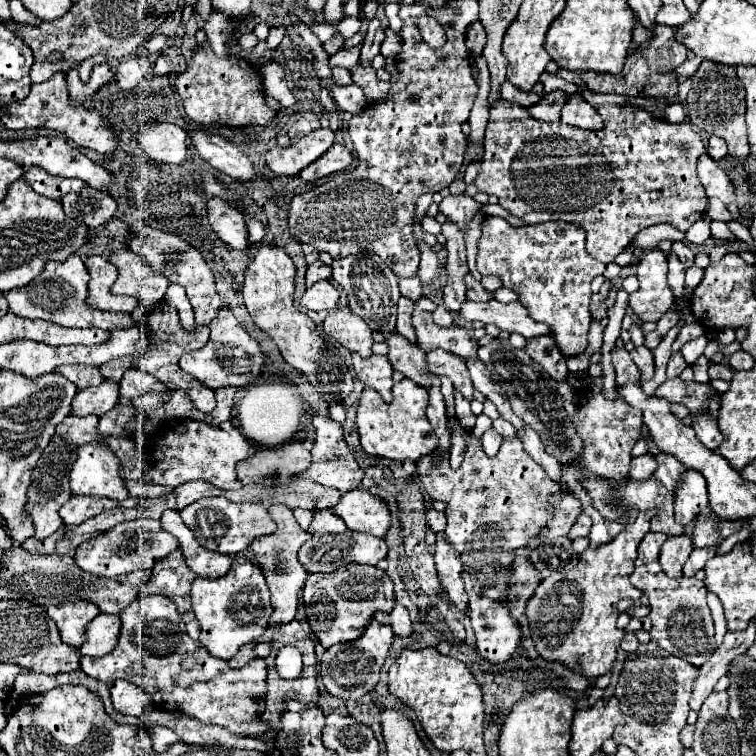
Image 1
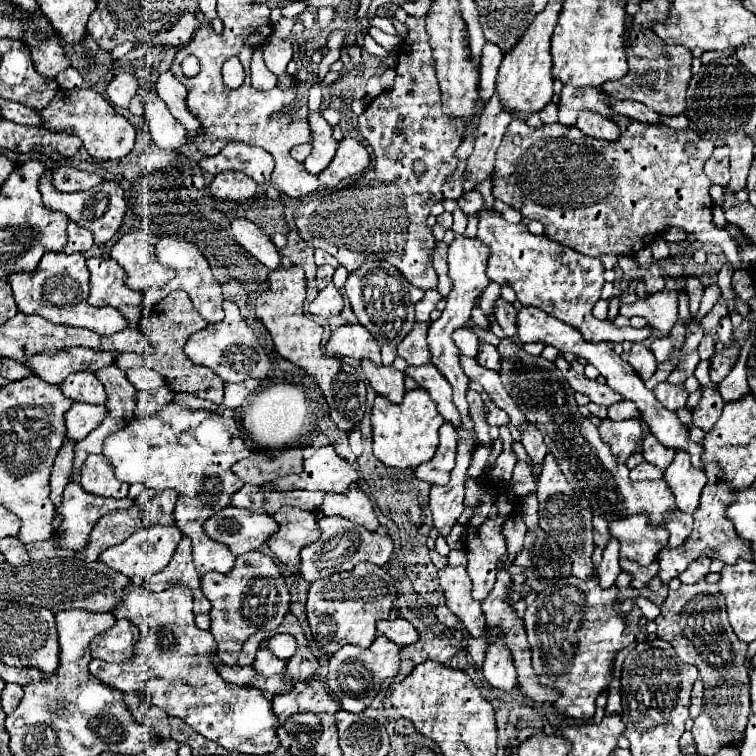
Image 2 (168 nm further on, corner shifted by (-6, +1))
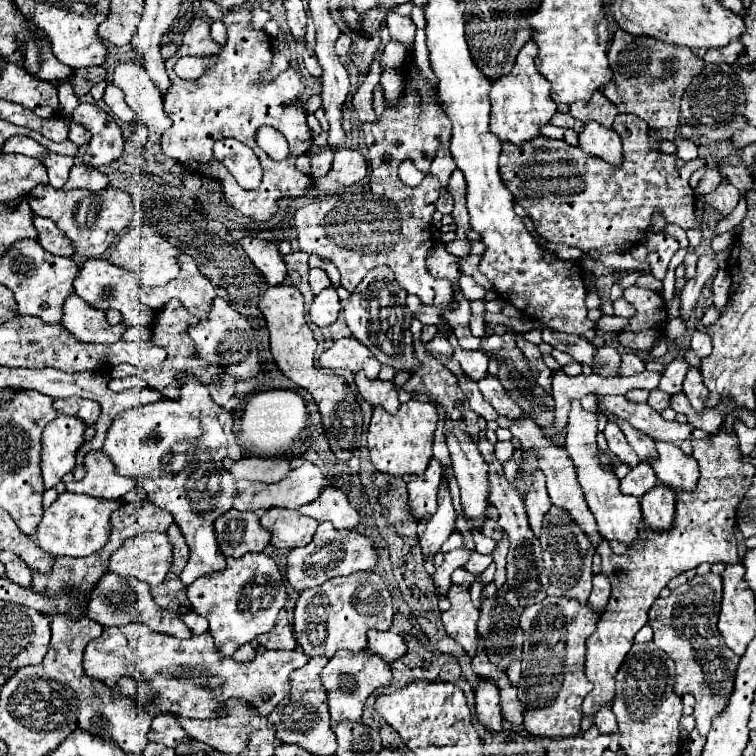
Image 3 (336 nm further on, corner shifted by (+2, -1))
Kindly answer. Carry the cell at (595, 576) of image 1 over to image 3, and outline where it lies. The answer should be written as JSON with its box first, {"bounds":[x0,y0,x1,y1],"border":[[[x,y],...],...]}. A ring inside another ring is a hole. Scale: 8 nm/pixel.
{"bounds":[518,596,600,736],"border":[[[548,596],[540,604],[524,608],[520,628],[524,634],[522,646],[522,678],[518,682],[518,698],[528,708],[524,728],[534,736],[576,736],[582,722],[582,700],[592,690],[592,682],[584,674],[586,638],[592,634],[600,616],[590,604],[580,604],[576,598]]]}

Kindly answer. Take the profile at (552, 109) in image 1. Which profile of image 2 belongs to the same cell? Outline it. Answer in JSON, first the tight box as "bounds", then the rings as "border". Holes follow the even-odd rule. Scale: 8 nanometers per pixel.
{"bounds":[558,86,614,126],"border":[[[564,86],[562,88],[562,98],[558,104],[558,116],[560,124],[566,126],[576,126],[576,116],[580,110],[592,110],[602,114],[604,118],[612,118],[614,112],[610,108],[608,98],[602,94],[598,88],[572,88]]]}

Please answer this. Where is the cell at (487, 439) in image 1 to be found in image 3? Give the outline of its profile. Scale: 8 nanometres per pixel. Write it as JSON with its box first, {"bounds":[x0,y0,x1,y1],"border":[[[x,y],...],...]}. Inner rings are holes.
{"bounds":[496,442,514,464],"border":[[[496,442],[496,458],[500,464],[506,464],[514,454],[512,442]]]}

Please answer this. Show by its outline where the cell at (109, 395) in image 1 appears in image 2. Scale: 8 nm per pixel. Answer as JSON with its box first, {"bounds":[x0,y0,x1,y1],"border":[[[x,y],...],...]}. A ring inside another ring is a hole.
{"bounds":[64,404,104,444],"border":[[[72,404],[70,410],[64,414],[66,424],[66,440],[72,440],[74,444],[84,440],[98,424],[104,420],[104,406],[94,404]]]}

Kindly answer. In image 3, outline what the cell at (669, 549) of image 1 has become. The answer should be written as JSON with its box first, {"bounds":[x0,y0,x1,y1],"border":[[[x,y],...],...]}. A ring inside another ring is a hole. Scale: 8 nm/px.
{"bounds":[642,486,676,534],"border":[[[654,486],[648,494],[642,496],[642,514],[644,522],[658,534],[672,528],[676,516],[676,498],[668,486]]]}

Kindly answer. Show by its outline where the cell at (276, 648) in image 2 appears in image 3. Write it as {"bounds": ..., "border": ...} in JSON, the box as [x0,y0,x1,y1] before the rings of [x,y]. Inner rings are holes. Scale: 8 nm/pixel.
{"bounds":[84,622,308,718],"border":[[[140,622],[104,628],[102,636],[92,640],[84,652],[86,674],[106,682],[112,694],[120,696],[114,688],[120,676],[134,676],[142,682],[150,682],[156,690],[154,706],[140,706],[146,714],[158,716],[172,712],[188,718],[220,716],[222,702],[228,698],[244,698],[246,702],[254,704],[260,716],[266,716],[288,696],[290,674],[304,666],[304,662],[308,662],[308,656],[300,650],[270,650],[258,654],[252,662],[238,664],[232,658],[218,654],[210,634],[178,640],[152,632]]]}

